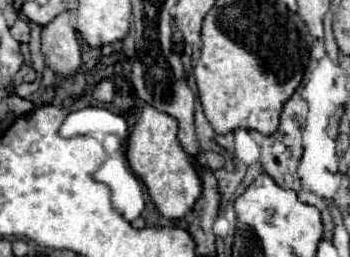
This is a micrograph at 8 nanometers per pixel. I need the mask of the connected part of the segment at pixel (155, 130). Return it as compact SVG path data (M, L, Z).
M147 105L143 107L127 141L127 161L133 173L143 179L155 207L167 219L183 219L201 195L201 179L177 141L177 127L179 125L173 117L167 117L167 113L159 113Z

